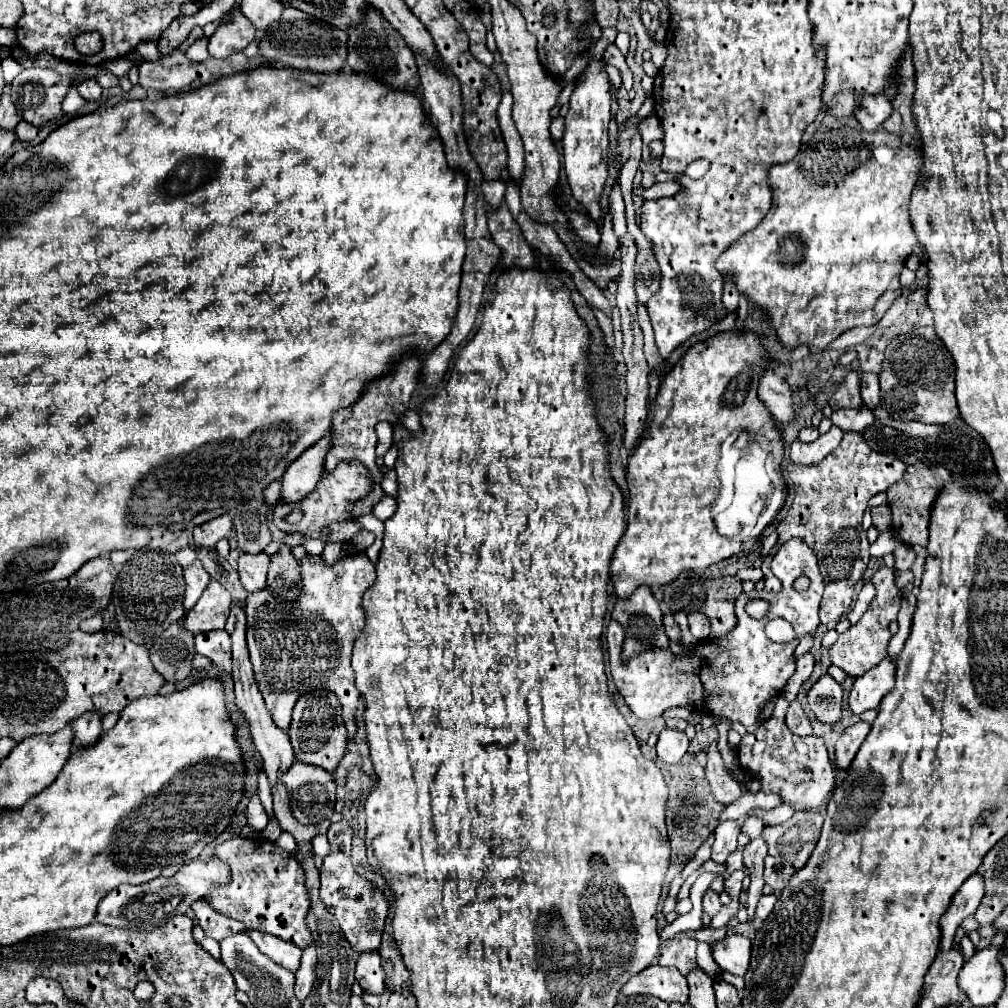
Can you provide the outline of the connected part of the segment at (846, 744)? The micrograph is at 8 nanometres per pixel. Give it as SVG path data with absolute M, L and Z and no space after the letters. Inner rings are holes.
M863 721L845 729L841 738L837 740L837 746L835 746L835 764L837 764L837 768L841 768L841 770L849 768L849 764L853 762L859 746L863 744L863 740L869 734L870 729L871 726Z

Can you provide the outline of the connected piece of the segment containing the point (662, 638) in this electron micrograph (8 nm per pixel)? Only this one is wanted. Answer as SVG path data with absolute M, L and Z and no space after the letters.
M639 586L629 600L617 600L611 616L615 622L619 622L625 628L625 642L623 642L623 650L621 650L623 660L631 660L635 654L641 654L645 650L669 648L669 638L667 638L665 626L663 626L663 612L659 608L659 602L655 600L655 596L651 594L651 590L647 586Z

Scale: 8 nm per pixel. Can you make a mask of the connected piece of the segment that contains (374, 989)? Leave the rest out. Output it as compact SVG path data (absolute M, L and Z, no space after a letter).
M379 952L361 954L357 960L355 978L365 990L365 994L383 994L385 992L385 970L381 964Z

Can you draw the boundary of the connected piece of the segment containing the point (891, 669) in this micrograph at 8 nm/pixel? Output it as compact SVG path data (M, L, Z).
M887 656L855 680L849 694L849 706L855 714L861 714L869 708L879 708L881 698L895 686L895 664L897 658Z

